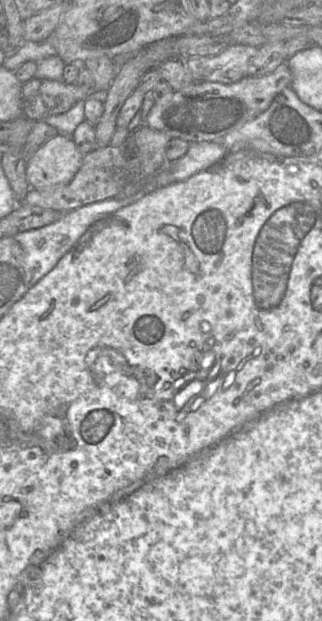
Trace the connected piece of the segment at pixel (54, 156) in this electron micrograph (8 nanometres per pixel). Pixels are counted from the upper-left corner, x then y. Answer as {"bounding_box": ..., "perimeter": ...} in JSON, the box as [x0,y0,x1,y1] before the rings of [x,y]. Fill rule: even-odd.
{"bounding_box":[27,134,83,190],"perimeter":[[[58,134],[48,139],[27,161],[30,188],[41,190],[71,181],[83,156],[71,136]]]}

